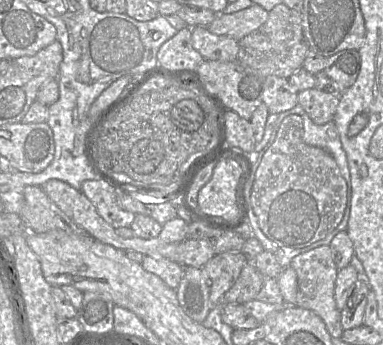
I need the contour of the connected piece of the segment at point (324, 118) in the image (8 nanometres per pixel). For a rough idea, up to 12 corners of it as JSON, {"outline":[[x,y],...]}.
{"outline":[[315,87],[298,105],[318,125],[333,121],[339,95]]}

